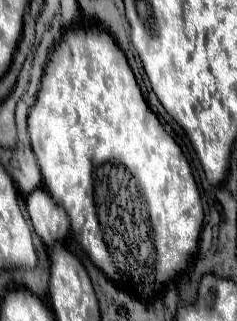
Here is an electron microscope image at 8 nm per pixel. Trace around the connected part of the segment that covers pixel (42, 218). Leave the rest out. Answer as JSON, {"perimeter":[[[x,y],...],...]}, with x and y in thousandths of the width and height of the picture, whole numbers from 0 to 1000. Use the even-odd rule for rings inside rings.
{"perimeter":[[[173,583],[114,614],[114,664],[131,676],[148,726],[181,745],[198,769],[215,769],[232,751],[266,751],[291,726],[274,651],[232,639],[215,607]]]}

